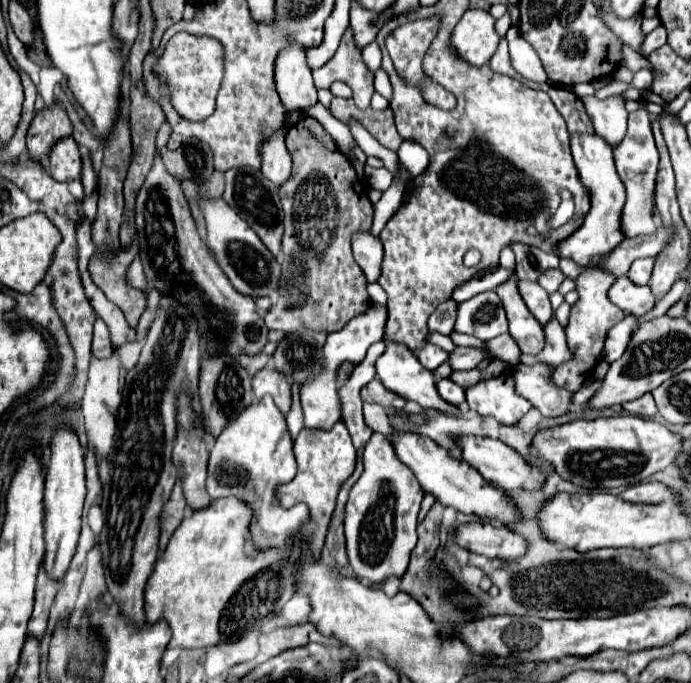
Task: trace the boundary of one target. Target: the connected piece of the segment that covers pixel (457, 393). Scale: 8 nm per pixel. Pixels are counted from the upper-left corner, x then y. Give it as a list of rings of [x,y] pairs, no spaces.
[[[440,379],[436,383],[436,389],[438,389],[440,397],[452,405],[460,405],[464,401],[464,389],[460,385],[456,385],[452,379]]]

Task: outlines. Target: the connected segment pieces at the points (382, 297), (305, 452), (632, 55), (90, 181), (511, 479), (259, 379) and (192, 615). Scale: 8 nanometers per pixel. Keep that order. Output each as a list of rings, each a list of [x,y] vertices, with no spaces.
[[[370,283],[370,285],[368,285],[368,293],[370,293],[370,299],[372,299],[374,303],[386,307],[386,293],[384,293],[384,289],[382,289],[378,283]]]
[[[338,421],[330,431],[302,429],[294,443],[294,453],[298,461],[298,473],[290,483],[280,485],[278,499],[286,509],[296,503],[306,503],[310,507],[310,523],[304,527],[304,535],[312,541],[312,553],[318,555],[320,549],[324,547],[324,537],[328,531],[330,515],[336,505],[338,489],[354,471],[356,451],[346,425]]]
[[[624,45],[624,59],[622,59],[622,65],[628,65],[630,69],[634,69],[634,65],[638,65],[638,67],[648,67],[648,69],[652,71],[648,59],[638,57],[636,51],[630,51],[630,47],[626,47],[626,45]]]
[[[84,157],[84,169],[82,169],[82,185],[84,195],[90,195],[96,189],[96,173],[92,171],[92,163],[88,157]]]
[[[464,437],[460,441],[460,447],[462,447],[462,459],[466,463],[474,465],[476,471],[486,481],[500,485],[506,493],[512,493],[516,489],[536,491],[536,489],[542,489],[542,485],[544,485],[544,471],[540,467],[534,467],[534,465],[526,463],[526,459],[518,451],[514,451],[512,447],[508,447],[500,439],[490,439],[490,437]]]
[[[262,369],[254,375],[252,379],[252,389],[256,399],[262,399],[264,395],[270,395],[276,401],[276,407],[288,415],[290,405],[292,405],[292,395],[290,395],[290,383],[282,373],[276,369]]]
[[[218,499],[202,511],[194,511],[194,515],[190,519],[184,519],[172,535],[166,551],[162,553],[162,557],[158,557],[144,591],[146,623],[154,625],[164,619],[170,625],[172,639],[168,647],[204,649],[218,643],[234,643],[256,621],[268,615],[276,615],[294,595],[294,577],[292,569],[286,563],[288,559],[284,559],[284,553],[280,555],[274,549],[256,553],[252,549],[248,533],[250,519],[252,511],[244,507],[242,501]]]

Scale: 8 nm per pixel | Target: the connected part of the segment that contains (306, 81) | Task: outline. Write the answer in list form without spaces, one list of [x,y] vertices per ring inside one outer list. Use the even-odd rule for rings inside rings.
[[[290,45],[280,51],[276,59],[276,87],[286,113],[304,111],[316,105],[316,89],[312,83],[312,71],[306,65],[306,51],[298,45]]]

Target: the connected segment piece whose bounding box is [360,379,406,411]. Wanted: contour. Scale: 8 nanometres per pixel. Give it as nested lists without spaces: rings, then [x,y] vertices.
[[[372,379],[368,385],[364,385],[362,391],[360,391],[360,397],[362,397],[364,403],[378,403],[382,407],[394,407],[398,411],[404,409],[404,405],[406,405],[406,399],[396,397],[378,379]]]

